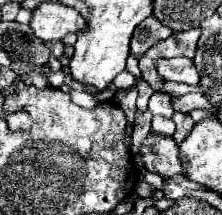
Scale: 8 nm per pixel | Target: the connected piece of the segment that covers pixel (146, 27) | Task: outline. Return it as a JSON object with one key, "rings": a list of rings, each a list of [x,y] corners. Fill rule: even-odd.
{"rings":[[[154,16],[142,20],[136,30],[134,30],[134,38],[132,38],[132,44],[130,44],[130,52],[132,56],[140,58],[150,46],[154,46],[156,42],[168,38],[172,34],[170,28],[166,28],[164,24],[160,24]]]}

